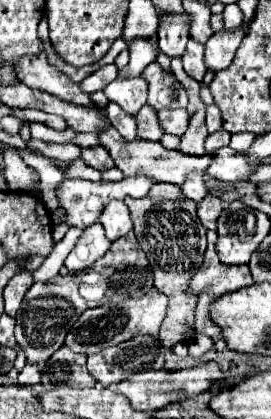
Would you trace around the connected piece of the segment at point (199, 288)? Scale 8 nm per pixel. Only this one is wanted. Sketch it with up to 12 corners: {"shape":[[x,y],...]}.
{"shape":[[207,232],[205,260],[189,282],[199,298],[195,330],[217,340],[211,304],[251,286],[245,264],[229,266],[215,250],[217,232]]}

